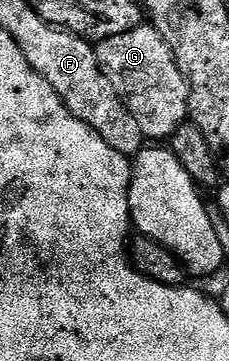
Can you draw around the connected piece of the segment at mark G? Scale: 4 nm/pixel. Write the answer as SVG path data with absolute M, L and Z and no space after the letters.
M150 24L138 25L133 31L98 42L95 54L99 70L133 115L148 142L166 142L177 127L188 120L191 89L187 86L187 78L181 75L169 43L165 43L163 36Z

